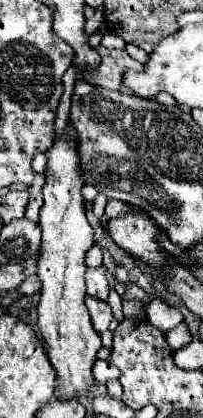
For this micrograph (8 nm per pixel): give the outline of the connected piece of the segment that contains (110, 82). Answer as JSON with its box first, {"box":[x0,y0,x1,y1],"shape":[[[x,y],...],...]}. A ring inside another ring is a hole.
{"box":[84,46,144,90],"shape":[[[96,46],[96,50],[102,56],[102,62],[96,70],[92,70],[90,74],[84,74],[84,78],[90,84],[96,84],[108,90],[120,90],[124,70],[140,70],[144,66],[138,60],[130,58],[126,50],[108,50],[102,46]]]}

